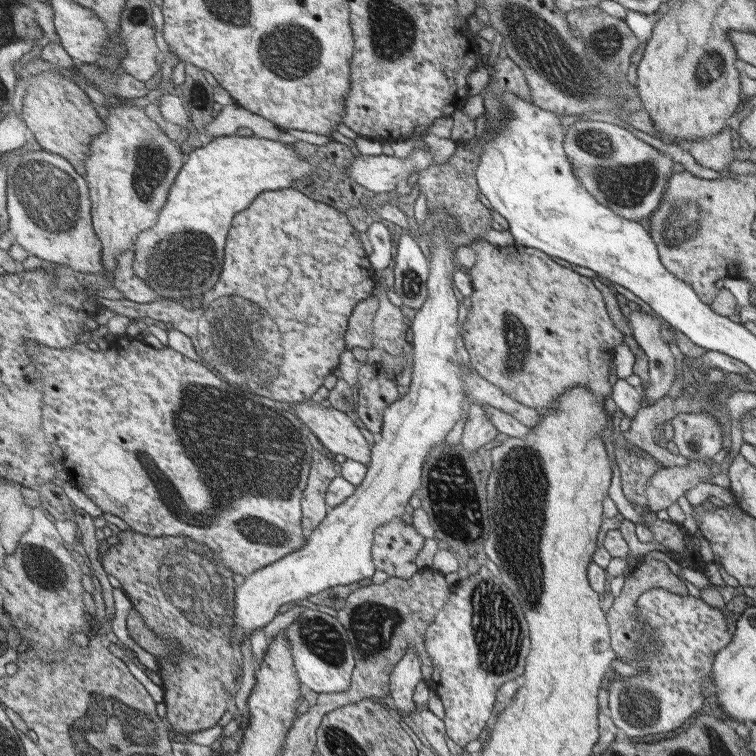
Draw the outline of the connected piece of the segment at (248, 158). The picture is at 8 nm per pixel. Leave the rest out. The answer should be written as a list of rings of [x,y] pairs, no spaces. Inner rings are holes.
[[[238,135],[215,137],[205,140],[201,148],[188,154],[171,191],[165,207],[159,213],[159,223],[151,229],[139,233],[135,239],[135,274],[148,282],[149,287],[161,294],[162,298],[182,300],[191,296],[200,296],[215,286],[223,268],[225,240],[233,224],[233,216],[249,208],[257,196],[265,191],[289,188],[293,180],[305,180],[315,166],[303,160],[293,144],[283,146],[279,142],[259,137]]]

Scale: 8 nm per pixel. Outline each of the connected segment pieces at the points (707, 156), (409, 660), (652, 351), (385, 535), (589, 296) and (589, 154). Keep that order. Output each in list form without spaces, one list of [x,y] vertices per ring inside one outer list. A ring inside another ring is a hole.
[[[723,128],[702,142],[686,142],[683,148],[697,164],[728,174],[729,163],[735,159],[730,144],[732,137],[734,133],[729,128]]]
[[[413,650],[408,651],[395,663],[390,672],[390,690],[393,707],[405,715],[418,710],[412,701],[412,694],[421,681],[421,662]]]
[[[631,312],[628,320],[635,341],[646,356],[649,368],[649,383],[641,389],[641,407],[647,407],[667,394],[675,379],[675,360],[667,343],[661,340],[663,324],[647,316],[647,313]]]
[[[391,520],[373,530],[370,549],[375,569],[390,577],[408,579],[418,571],[414,561],[423,538],[402,520]]]
[[[475,240],[469,243],[468,246],[475,252],[475,263],[468,272],[473,291],[469,297],[470,310],[467,312],[462,325],[460,338],[463,347],[467,348],[469,356],[473,356],[472,364],[481,377],[499,387],[503,393],[510,396],[513,400],[539,411],[553,408],[554,401],[575,386],[583,386],[593,396],[597,396],[599,400],[605,398],[609,394],[609,380],[607,380],[609,378],[607,364],[611,360],[609,350],[613,350],[617,343],[623,342],[623,338],[621,332],[617,330],[617,327],[609,318],[605,302],[601,300],[601,294],[597,292],[597,288],[592,284],[592,279],[581,276],[579,272],[574,272],[572,269],[560,266],[549,255],[535,248],[515,244],[501,247],[487,243],[487,241],[476,242]]]
[[[581,119],[566,128],[567,155],[571,156],[571,164],[575,164],[575,172],[579,172],[579,180],[587,184],[587,192],[599,203],[606,205],[611,211],[639,222],[641,218],[651,215],[664,200],[667,184],[673,174],[673,160],[655,148],[635,138],[631,132],[619,125]]]

